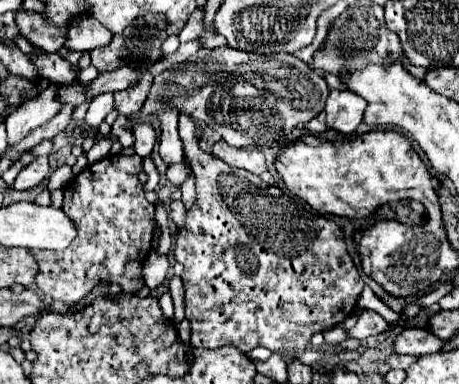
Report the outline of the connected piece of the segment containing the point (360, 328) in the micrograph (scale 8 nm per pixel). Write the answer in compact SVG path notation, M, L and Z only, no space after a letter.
M365 309L365 315L359 317L359 321L353 325L353 329L347 331L347 337L365 339L365 337L369 337L369 335L377 335L377 333L385 331L387 327L389 327L387 321L385 321L379 313Z

